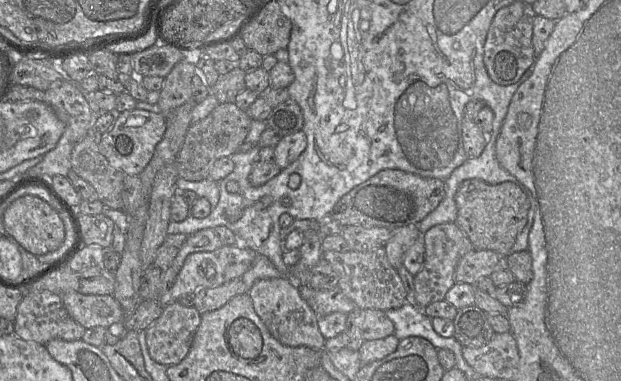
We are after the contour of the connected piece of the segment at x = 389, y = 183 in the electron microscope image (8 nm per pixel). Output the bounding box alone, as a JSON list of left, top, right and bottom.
[328,169,445,229]

